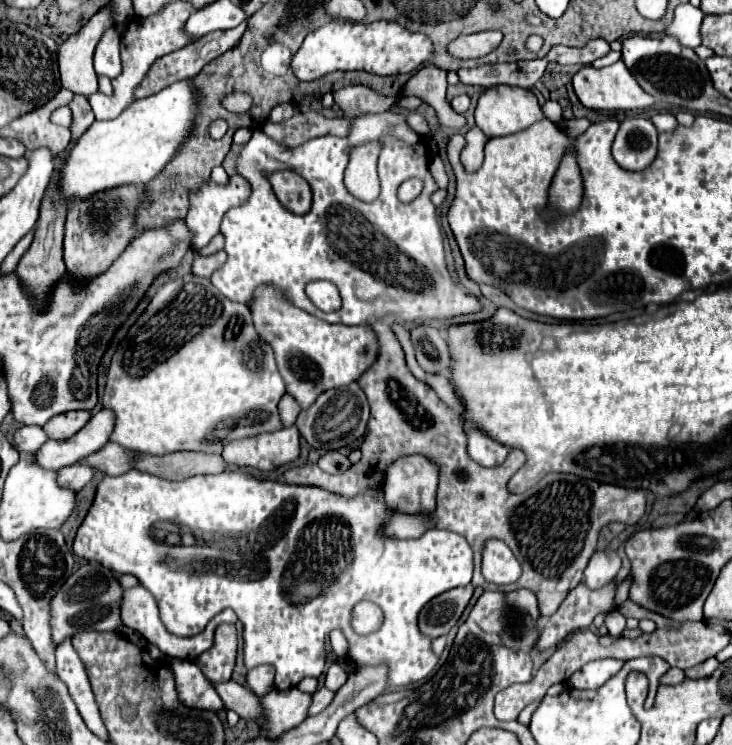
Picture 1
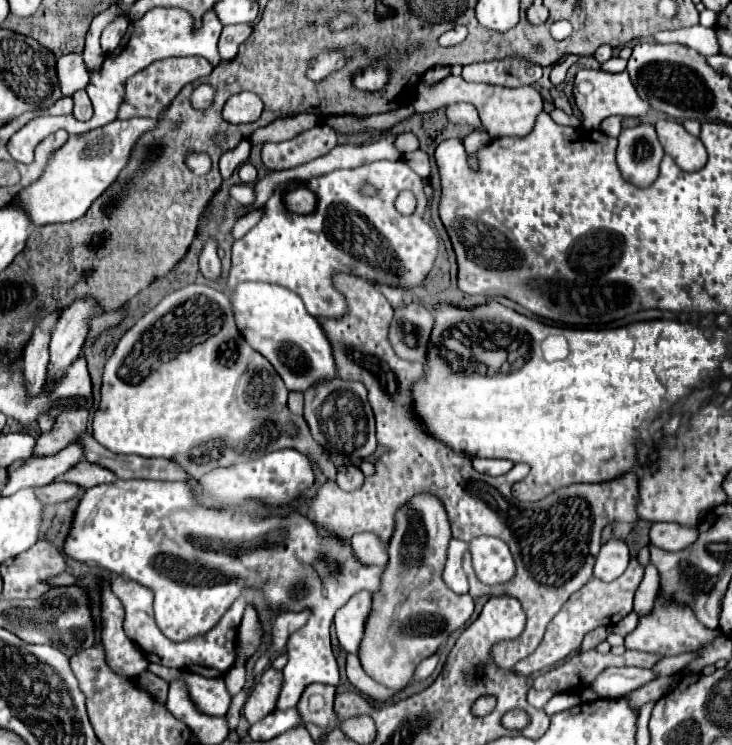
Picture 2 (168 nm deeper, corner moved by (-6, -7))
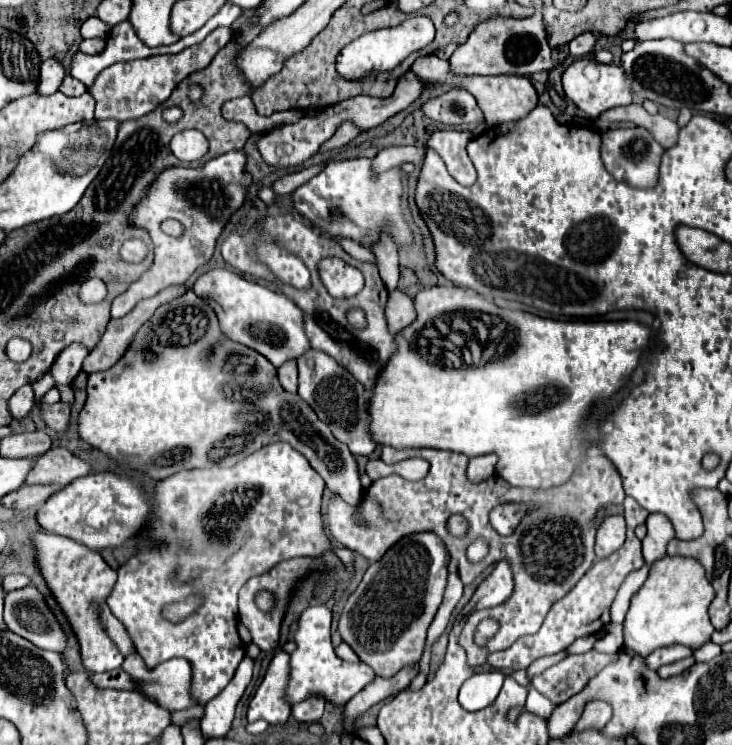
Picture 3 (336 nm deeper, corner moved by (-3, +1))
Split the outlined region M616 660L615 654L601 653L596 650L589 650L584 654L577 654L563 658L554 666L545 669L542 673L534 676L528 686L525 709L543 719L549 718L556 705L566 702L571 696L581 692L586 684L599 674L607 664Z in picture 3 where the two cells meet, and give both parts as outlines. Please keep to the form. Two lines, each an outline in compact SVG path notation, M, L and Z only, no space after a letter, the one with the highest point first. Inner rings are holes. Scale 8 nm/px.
M589 650L584 654L567 655L554 666L534 676L530 685L550 699L550 702L559 705L581 692L589 680L614 660L616 660L615 654L601 653L596 650Z
M533 685L528 686L528 696L526 698L525 709L533 714L541 716L543 719L549 718L556 703L550 702L550 699L540 694Z

